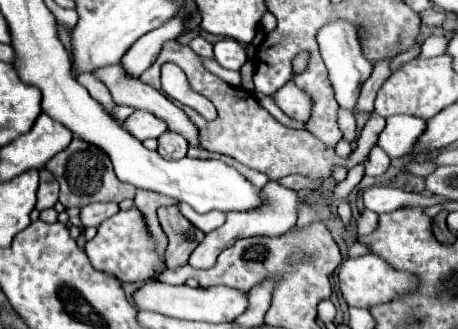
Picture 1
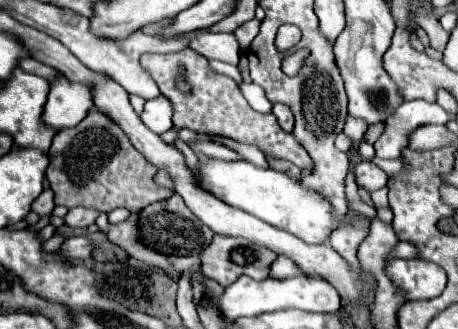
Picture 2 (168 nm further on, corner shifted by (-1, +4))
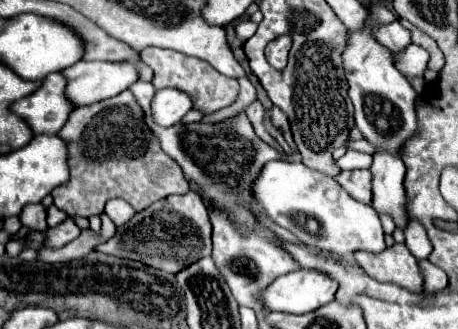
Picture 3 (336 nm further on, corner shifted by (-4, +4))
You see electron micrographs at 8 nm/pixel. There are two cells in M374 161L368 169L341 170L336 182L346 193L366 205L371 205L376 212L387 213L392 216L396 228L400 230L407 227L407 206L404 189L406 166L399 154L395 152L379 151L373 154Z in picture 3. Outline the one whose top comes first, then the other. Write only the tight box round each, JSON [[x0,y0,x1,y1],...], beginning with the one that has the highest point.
[[370,151,407,228],[336,169,372,205]]

